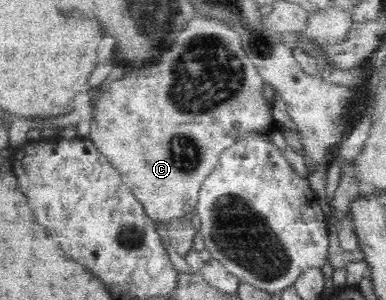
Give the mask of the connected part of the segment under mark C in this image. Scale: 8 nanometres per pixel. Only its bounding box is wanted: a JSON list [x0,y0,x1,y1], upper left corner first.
[89,16,274,227]

